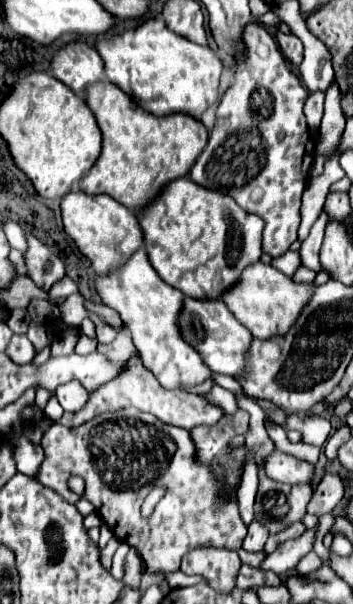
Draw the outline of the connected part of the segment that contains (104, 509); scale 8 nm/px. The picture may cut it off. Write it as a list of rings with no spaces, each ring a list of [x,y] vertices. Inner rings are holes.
[[[125,408],[115,414],[97,416],[69,434],[57,434],[57,424],[53,424],[43,434],[41,446],[45,458],[35,478],[75,504],[81,496],[69,490],[67,478],[69,474],[83,476],[87,482],[83,498],[95,506],[97,514],[101,514],[121,542],[139,552],[149,574],[177,572],[181,558],[189,550],[205,546],[205,542],[237,550],[247,534],[247,526],[239,516],[239,486],[233,486],[223,496],[225,484],[213,474],[211,464],[197,462],[191,432],[185,428],[165,424],[135,408]],[[155,486],[165,486],[165,496],[153,514],[145,518],[141,516],[141,504]],[[185,498],[195,498],[191,500],[191,508],[185,506]]]

